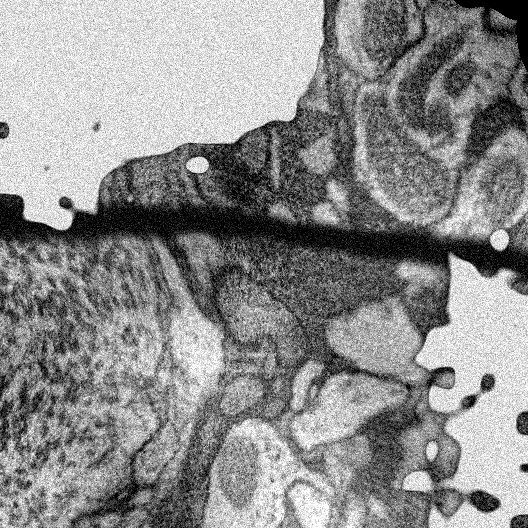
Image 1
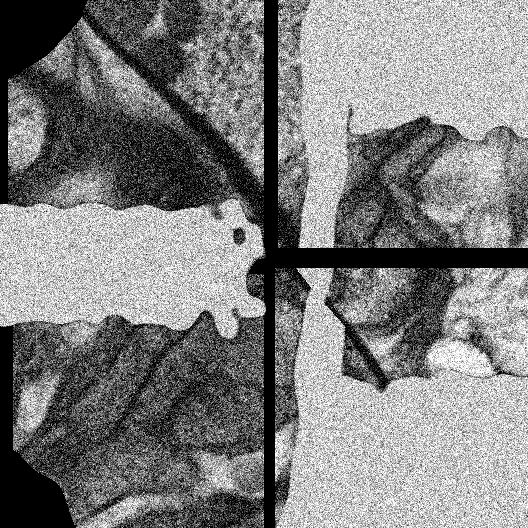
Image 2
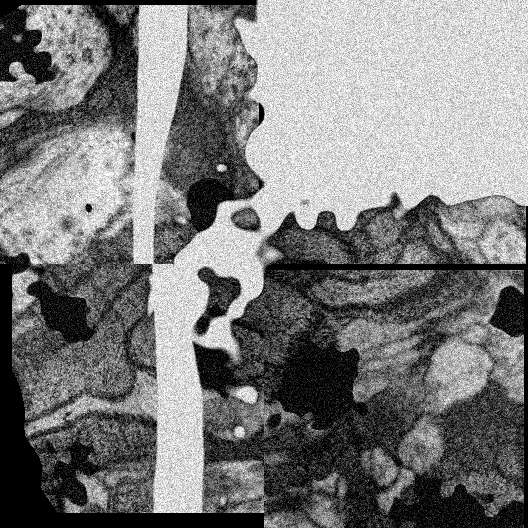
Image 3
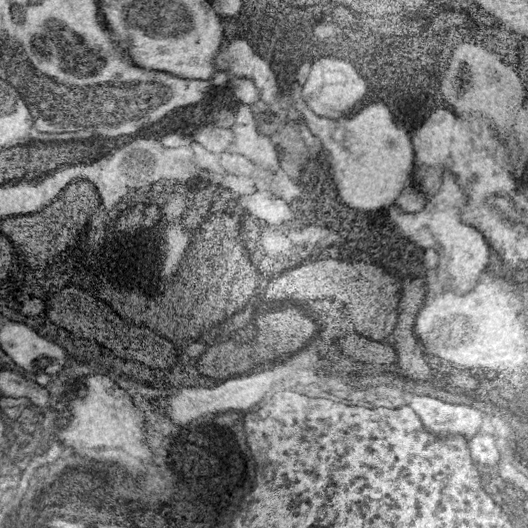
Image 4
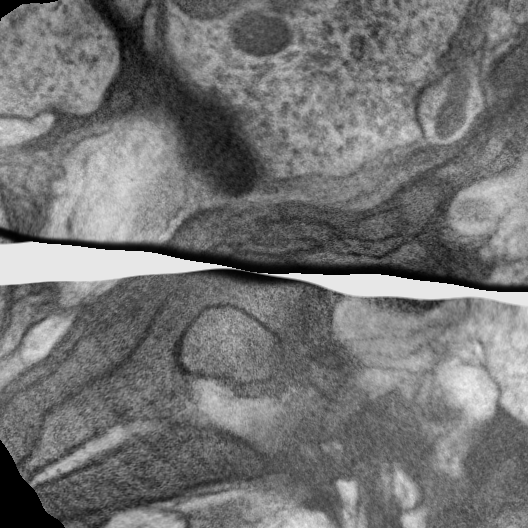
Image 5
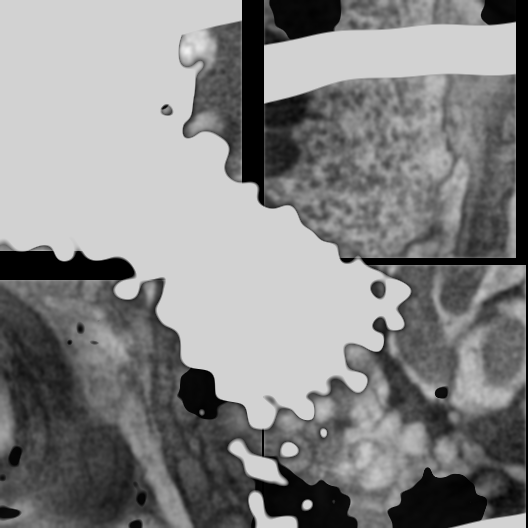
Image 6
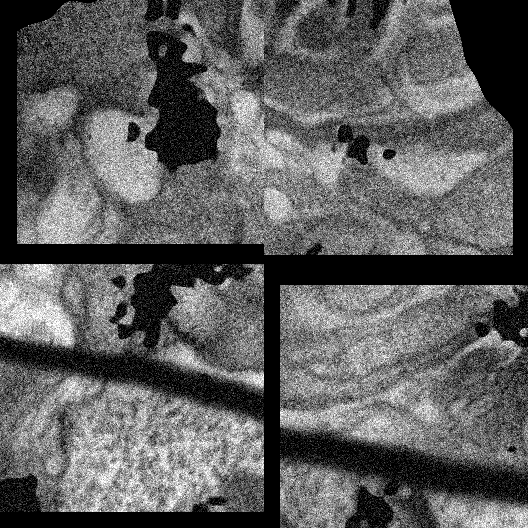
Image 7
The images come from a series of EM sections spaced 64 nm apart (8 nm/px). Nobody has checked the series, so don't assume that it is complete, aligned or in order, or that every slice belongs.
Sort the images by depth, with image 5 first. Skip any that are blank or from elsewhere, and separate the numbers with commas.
5, 3, 2, 4, 6, 7, 1

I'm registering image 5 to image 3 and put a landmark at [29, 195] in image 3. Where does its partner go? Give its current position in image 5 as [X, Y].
[101, 198]

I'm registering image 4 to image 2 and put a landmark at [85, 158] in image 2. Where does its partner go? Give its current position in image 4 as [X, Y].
[170, 512]

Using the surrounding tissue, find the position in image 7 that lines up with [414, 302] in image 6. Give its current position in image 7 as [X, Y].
[336, 82]

